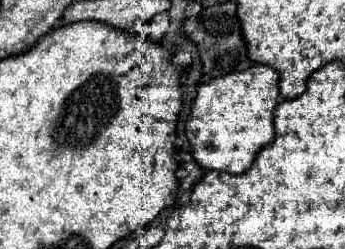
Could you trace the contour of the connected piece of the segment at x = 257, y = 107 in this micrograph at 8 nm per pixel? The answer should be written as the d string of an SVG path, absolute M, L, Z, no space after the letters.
M251 65L245 71L203 83L193 101L187 121L187 137L191 141L195 161L211 171L243 173L251 167L257 153L275 137L273 111L279 99L279 73L269 65Z

